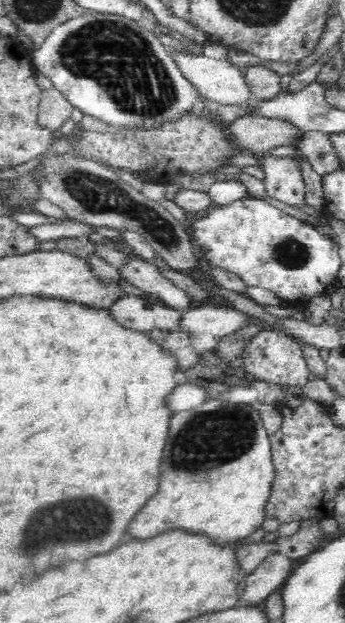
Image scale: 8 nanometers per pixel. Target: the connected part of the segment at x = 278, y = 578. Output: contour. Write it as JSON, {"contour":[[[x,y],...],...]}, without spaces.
{"contour":[[[282,553],[265,558],[260,566],[247,575],[241,593],[242,605],[258,605],[270,594],[282,590],[295,564],[294,560]]]}

